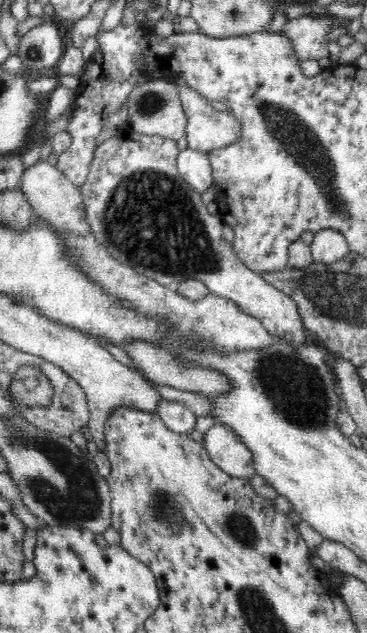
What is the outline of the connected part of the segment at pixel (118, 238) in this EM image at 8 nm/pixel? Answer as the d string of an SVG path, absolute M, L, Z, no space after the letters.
M128 128L99 144L95 148L85 183L80 187L91 233L119 263L132 267L137 273L170 287L185 280L202 281L213 294L236 303L247 315L260 319L265 330L275 338L281 338L291 346L305 344L306 328L295 300L269 285L267 280L251 271L237 257L232 243L223 236L225 223L220 215L209 213L201 194L179 175L176 164L179 152L176 140L144 135Z

